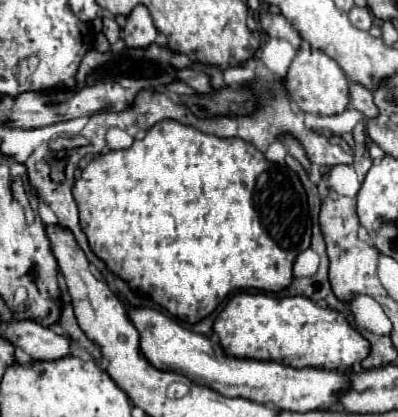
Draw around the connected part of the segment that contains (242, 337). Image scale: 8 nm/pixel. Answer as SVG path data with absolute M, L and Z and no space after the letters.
M235 294L227 306L219 312L213 322L213 332L219 336L221 348L233 358L255 358L255 360L275 360L289 364L291 368L325 368L345 372L353 364L369 356L369 342L345 320L345 316L331 308L321 308L307 296L285 296L275 298L269 294Z

